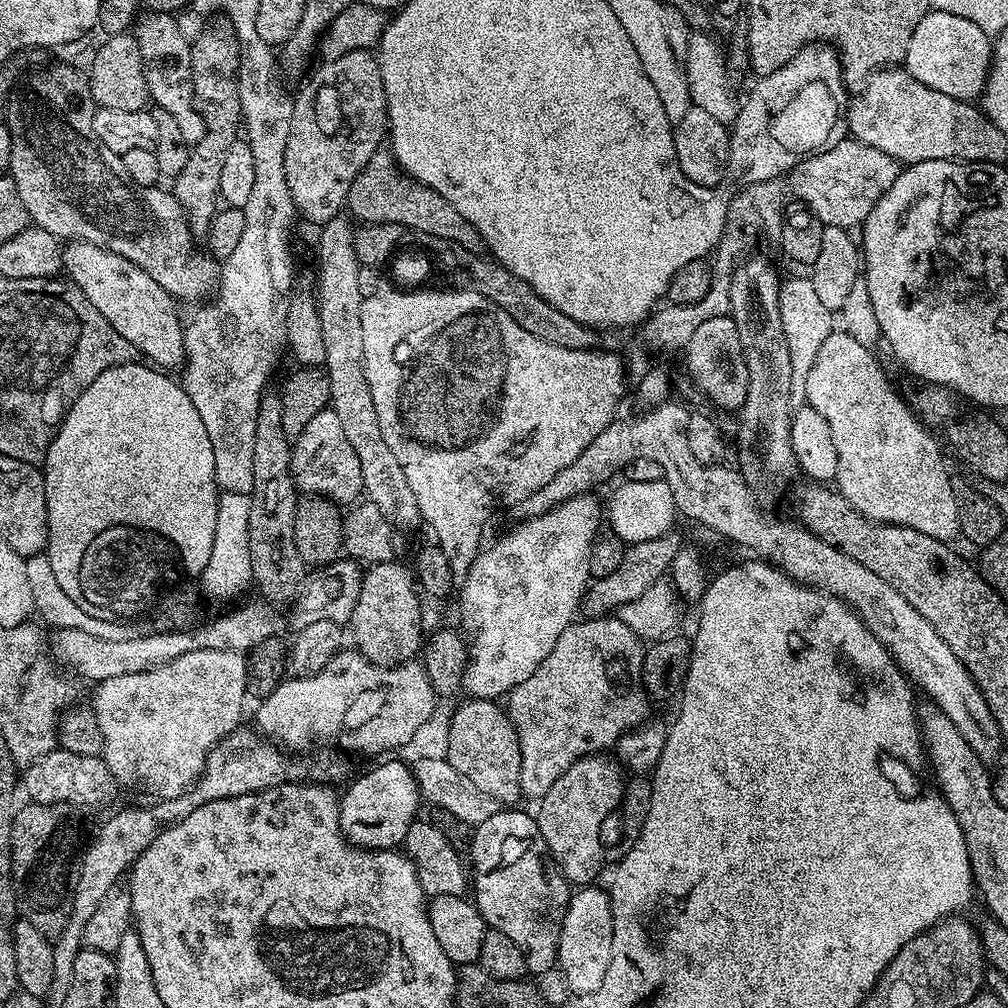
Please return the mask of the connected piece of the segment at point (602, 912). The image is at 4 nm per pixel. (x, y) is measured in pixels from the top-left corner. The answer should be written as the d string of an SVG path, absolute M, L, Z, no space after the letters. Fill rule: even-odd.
M580 886L569 895L568 909L562 922L562 934L558 938L557 965L566 974L569 993L589 996L606 978L614 946L612 925L612 897L597 886Z

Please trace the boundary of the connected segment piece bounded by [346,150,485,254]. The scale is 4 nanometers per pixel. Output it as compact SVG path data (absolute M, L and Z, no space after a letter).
M388 150L376 152L374 158L362 166L358 178L354 178L354 186L350 186L346 208L360 219L361 225L397 224L434 238L446 238L448 245L457 244L467 252L480 254L485 251L484 239L478 230L474 230L474 226L466 222L466 218L462 218L462 214L458 214L442 194L401 172Z

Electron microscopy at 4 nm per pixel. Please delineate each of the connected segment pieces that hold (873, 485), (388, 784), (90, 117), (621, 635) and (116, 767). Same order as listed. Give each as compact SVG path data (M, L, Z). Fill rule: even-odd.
M834 330L829 337L826 338L822 346L818 349L818 354L814 360L814 364L810 368L810 372L806 374L802 381L804 387L804 396L807 407L813 408L818 414L822 414L822 418L826 420L826 426L830 426L830 438L834 438L834 450L836 451L836 479L835 487L843 496L848 499L850 506L854 506L854 510L858 510L866 518L877 520L879 524L897 524L903 528L910 530L918 530L922 534L930 534L930 538L952 542L957 538L960 532L960 512L959 504L955 500L954 490L951 488L950 473L944 469L944 456L940 453L940 444L927 432L929 429L914 415L913 409L896 394L888 382L887 376L880 369L880 364L876 361L877 353L871 348L862 346L862 342L857 342L855 338L850 338L850 334Z
M388 758L385 764L364 772L340 796L340 829L349 844L358 848L396 850L403 845L410 826L422 808L416 773L400 760Z
M71 63L52 64L49 68L44 67L40 66L32 70L29 76L27 73L12 89L6 117L11 139L10 175L14 178L14 186L18 186L18 194L22 198L22 202L26 205L29 221L35 227L54 234L61 241L92 244L95 248L105 248L130 262L134 262L134 266L138 266L146 274L150 274L150 278L154 278L154 282L158 282L158 286L162 286L162 290L166 290L172 295L173 300L177 302L200 299L200 301L203 301L205 298L211 297L218 287L220 269L217 261L211 255L192 256L194 237L192 227L188 225L187 212L184 211L184 208L176 200L176 197L172 195L171 191L164 189L163 192L163 187L160 186L143 188L134 183L126 174L126 166L122 166L122 156L119 156L114 150L110 150L110 146L102 146L102 142L98 142L98 134L94 134L94 114L97 107L92 102L92 95L88 89L85 73L76 71Z
M612 614L582 620L573 622L569 628L562 630L562 634L558 634L558 642L554 642L554 650L546 654L542 666L538 666L526 682L519 684L506 697L506 711L518 734L522 754L520 791L525 797L544 796L574 762L611 749L617 738L632 728L639 728L650 716L650 697L642 683L645 645L641 639Z
M196 650L190 654L182 654L182 658L174 658L174 662L158 666L154 670L142 670L142 674L122 674L119 678L106 678L95 685L96 693L92 696L90 707L98 718L98 730L102 730L102 742L104 751L102 759L115 778L117 785L128 788L137 788L140 792L152 796L156 800L169 800L178 798L183 792L188 791L204 772L206 758L212 753L217 744L231 732L241 727L240 715L244 712L244 700L248 696L248 662L243 652L231 652L230 650Z

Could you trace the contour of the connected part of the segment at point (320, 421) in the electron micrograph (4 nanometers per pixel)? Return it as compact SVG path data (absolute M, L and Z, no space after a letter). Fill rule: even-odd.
M331 406L314 414L306 430L302 430L302 434L292 444L292 481L301 493L325 496L337 506L351 505L361 499L364 490L362 465L338 423L338 414L334 414Z

